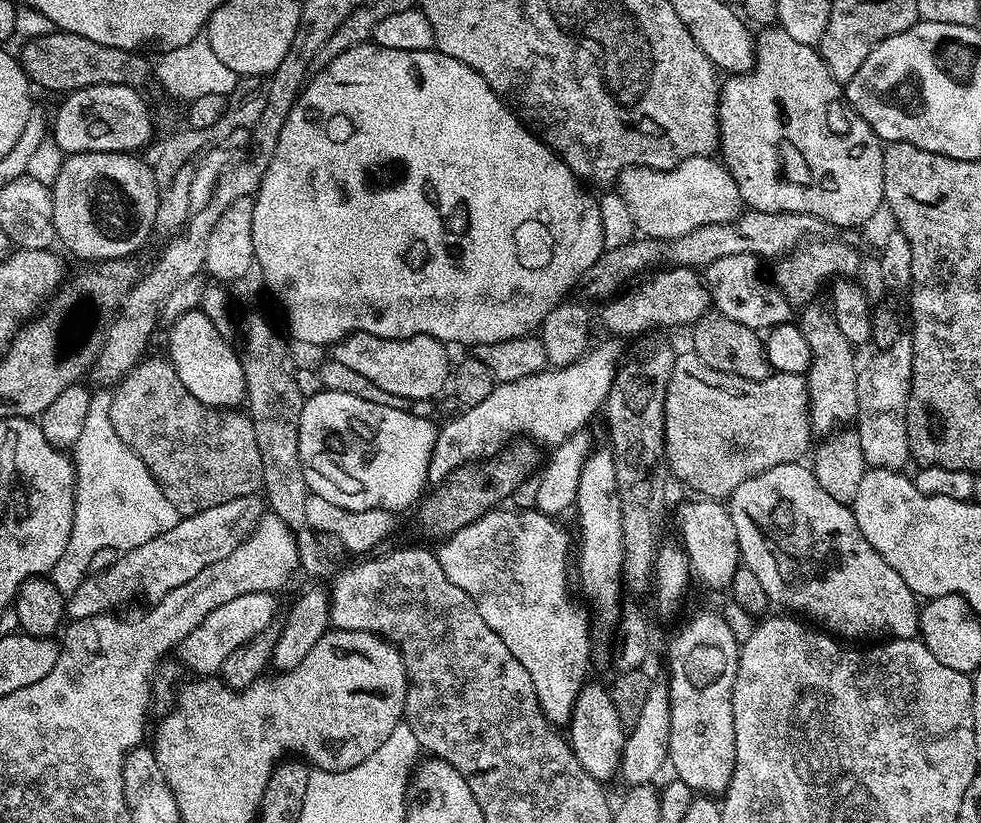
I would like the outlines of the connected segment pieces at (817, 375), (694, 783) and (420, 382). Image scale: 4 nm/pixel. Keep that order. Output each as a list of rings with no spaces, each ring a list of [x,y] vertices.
[[[820,302],[805,304],[798,312],[798,327],[810,348],[810,362],[806,373],[808,382],[808,421],[816,434],[831,434],[841,426],[855,421],[858,406],[857,349],[838,330],[831,311]]]
[[[702,612],[692,617],[668,642],[668,697],[670,698],[671,722],[668,743],[669,767],[673,775],[698,794],[718,796],[727,791],[734,772],[733,684],[737,676],[739,645],[721,613]]]
[[[352,332],[345,340],[335,345],[334,358],[342,362],[342,366],[363,374],[378,386],[378,390],[386,390],[386,394],[398,394],[398,398],[406,398],[410,402],[428,400],[440,391],[445,391],[450,380],[450,360],[443,340],[435,340],[429,336],[411,336],[401,340],[378,338],[369,332]]]

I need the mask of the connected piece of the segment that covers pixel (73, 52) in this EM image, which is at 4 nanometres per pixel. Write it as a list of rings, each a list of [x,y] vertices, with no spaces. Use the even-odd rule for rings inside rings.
[[[55,30],[47,36],[34,37],[20,48],[18,59],[28,75],[29,81],[37,89],[45,88],[48,92],[67,94],[77,92],[86,86],[99,84],[130,84],[141,86],[150,76],[147,55],[126,48],[111,48],[98,42],[90,42],[90,38],[82,38],[82,34]]]

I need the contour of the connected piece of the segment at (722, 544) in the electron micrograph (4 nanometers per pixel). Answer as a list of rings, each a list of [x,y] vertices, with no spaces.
[[[696,500],[681,506],[678,512],[678,528],[684,540],[682,546],[688,555],[691,571],[712,588],[727,589],[735,570],[741,565],[737,531],[727,507],[716,500]]]

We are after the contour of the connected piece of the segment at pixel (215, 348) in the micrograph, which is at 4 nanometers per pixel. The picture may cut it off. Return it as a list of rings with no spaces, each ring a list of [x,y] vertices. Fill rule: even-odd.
[[[199,310],[183,312],[167,329],[168,353],[166,359],[174,366],[178,378],[182,378],[182,386],[198,398],[208,408],[235,409],[245,403],[247,390],[244,381],[241,353],[228,345],[229,341]]]

